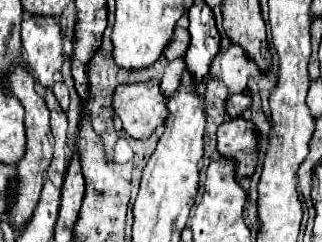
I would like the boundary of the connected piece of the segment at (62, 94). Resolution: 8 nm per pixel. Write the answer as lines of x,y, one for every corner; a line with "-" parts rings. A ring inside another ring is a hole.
55,82
53,94
55,94
59,106
61,106
63,110
67,110
67,108
69,108
69,90
67,90
67,86
65,86
63,82

